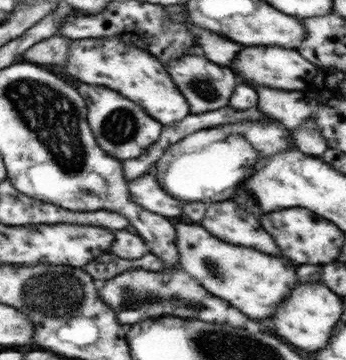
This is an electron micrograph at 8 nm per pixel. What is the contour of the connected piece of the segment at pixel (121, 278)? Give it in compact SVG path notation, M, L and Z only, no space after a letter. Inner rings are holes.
M179 266L164 267L162 270L155 271L139 268L119 272L98 284L98 288L101 299L113 307L119 323L124 324L125 327L133 326L151 317L161 317L161 315L201 319L207 323L227 325L235 329L247 329L247 323L251 321L239 309L231 307L225 299L213 297L211 293L207 293L204 286L201 287L189 273L183 271L183 268L179 269Z

